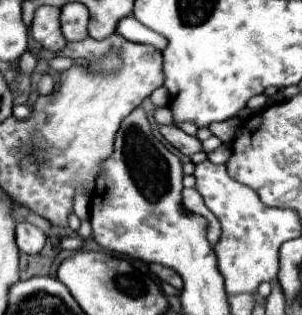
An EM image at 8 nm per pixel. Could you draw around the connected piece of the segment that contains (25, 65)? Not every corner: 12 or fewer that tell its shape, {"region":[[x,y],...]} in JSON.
{"region":[[29,51],[19,59],[19,73],[35,73],[35,57]]}

